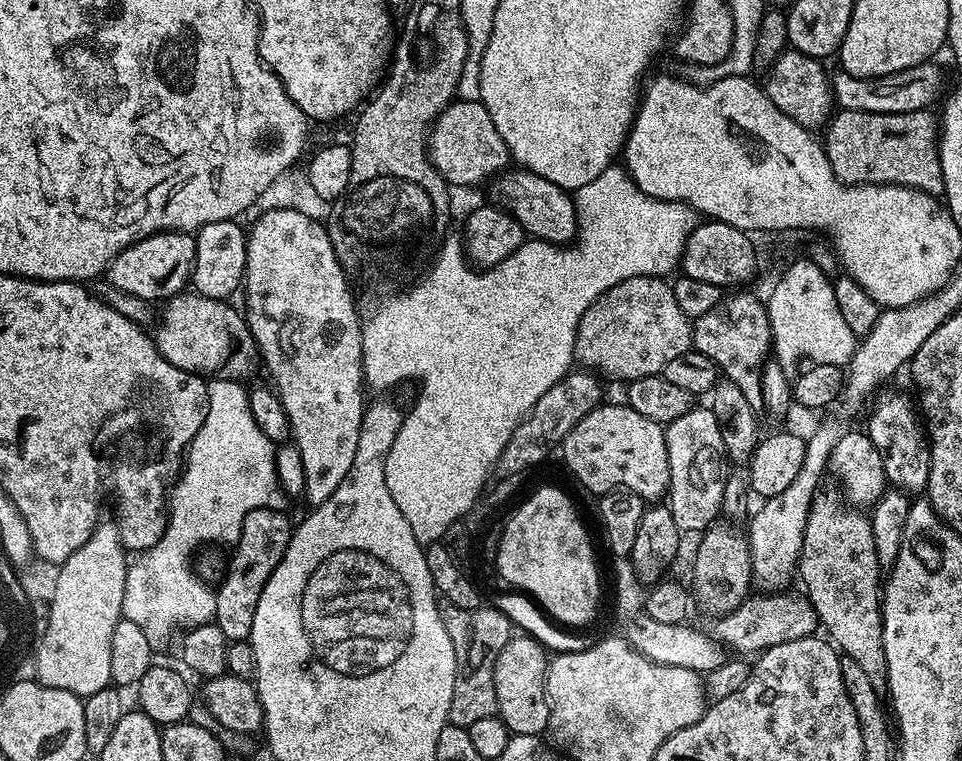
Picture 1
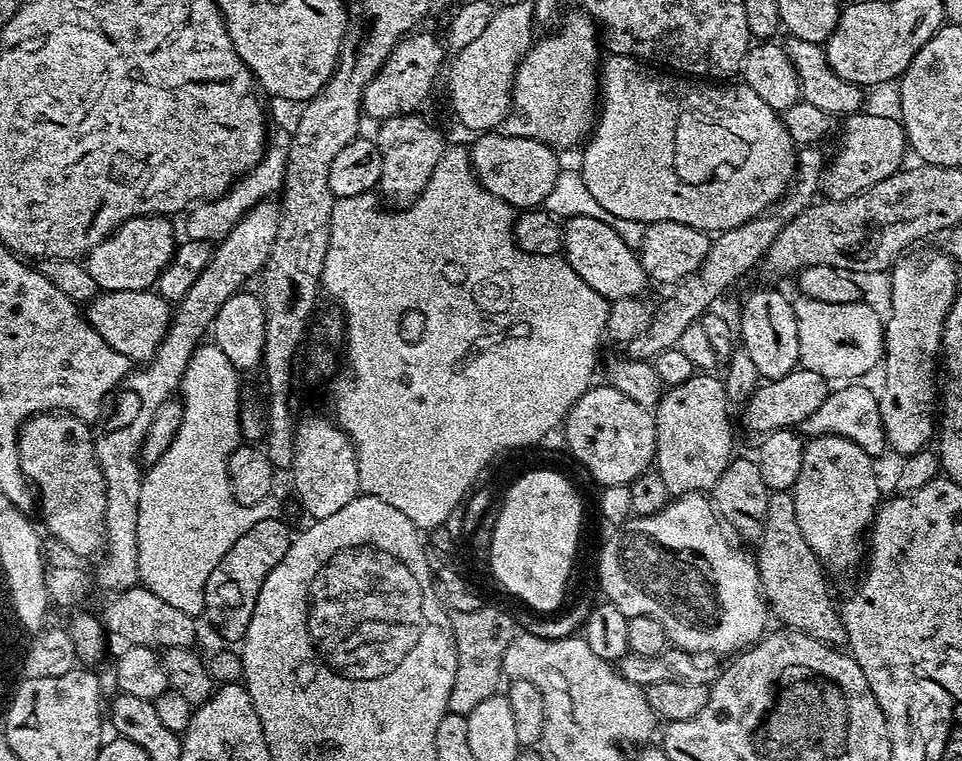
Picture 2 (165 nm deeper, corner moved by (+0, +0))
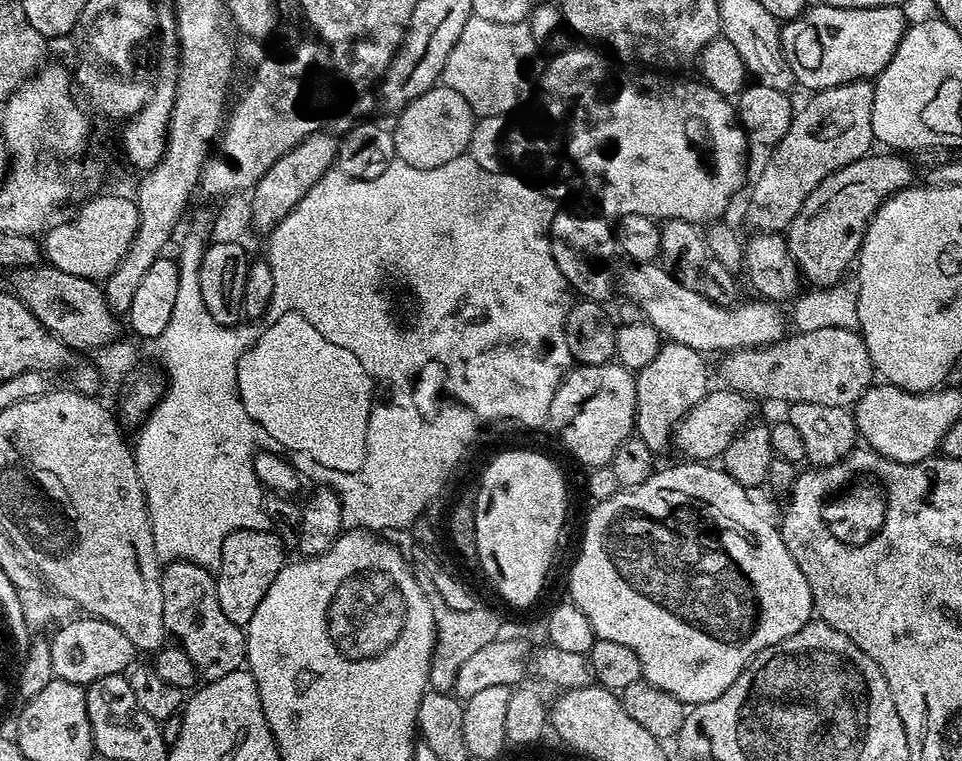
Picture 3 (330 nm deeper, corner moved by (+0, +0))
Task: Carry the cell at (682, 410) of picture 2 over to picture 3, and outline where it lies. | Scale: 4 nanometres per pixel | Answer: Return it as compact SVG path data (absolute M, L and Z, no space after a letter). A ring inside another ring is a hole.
M671 342L661 343L658 354L642 369L636 377L636 426L635 435L639 436L650 450L663 454L668 444L673 443L676 425L703 396L710 391L708 368L704 365L705 357Z

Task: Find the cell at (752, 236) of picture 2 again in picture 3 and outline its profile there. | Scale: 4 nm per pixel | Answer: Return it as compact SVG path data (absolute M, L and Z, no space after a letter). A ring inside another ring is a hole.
M855 80L809 97L804 109L793 115L786 138L767 153L768 161L752 188L744 216L757 233L783 233L824 178L873 151L870 114L874 106L874 87L869 81Z

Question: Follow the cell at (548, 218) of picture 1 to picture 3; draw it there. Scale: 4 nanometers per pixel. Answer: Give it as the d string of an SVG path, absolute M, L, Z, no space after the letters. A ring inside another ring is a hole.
M632 262L627 266L629 268L621 276L619 273L618 276L619 295L621 292L624 295L621 297L627 303L638 306L638 310L642 310L645 321L655 326L665 341L690 346L690 350L701 354L709 354L708 352L723 354L739 348L767 348L769 344L776 344L779 340L785 339L784 320L786 324L786 316L785 313L784 316L780 313L779 303L763 298L751 298L752 300L746 301L745 299L743 302L737 302L730 308L723 308L707 300L696 288L682 286L682 282L674 279L671 272L659 263L637 264Z

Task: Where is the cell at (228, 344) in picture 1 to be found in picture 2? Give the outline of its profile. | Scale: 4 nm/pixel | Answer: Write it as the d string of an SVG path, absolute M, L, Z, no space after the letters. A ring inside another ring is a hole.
M156 290L101 291L88 301L86 319L88 325L102 338L102 342L115 350L117 357L136 360L132 362L146 362L156 353L156 347L168 332L170 304Z

